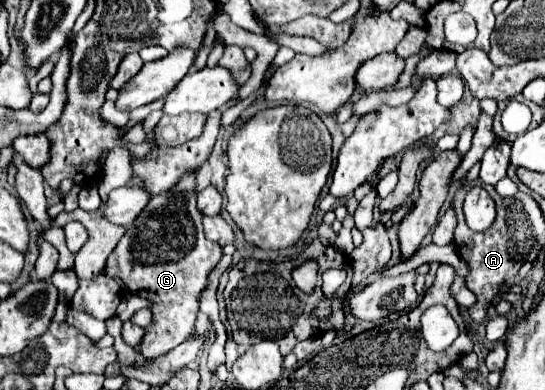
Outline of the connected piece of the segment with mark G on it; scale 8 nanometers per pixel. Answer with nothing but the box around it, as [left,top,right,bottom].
[105,173,223,357]

